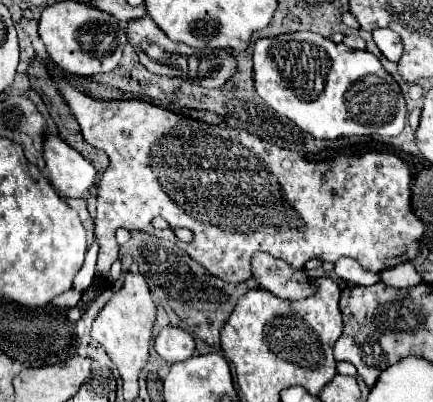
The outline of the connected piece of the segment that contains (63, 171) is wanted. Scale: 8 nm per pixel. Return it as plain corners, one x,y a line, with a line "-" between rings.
47,135
45,163
51,173
51,185
65,197
85,197
97,183
95,167
59,137

